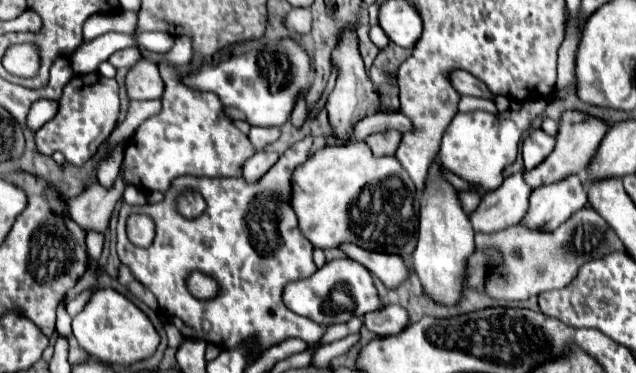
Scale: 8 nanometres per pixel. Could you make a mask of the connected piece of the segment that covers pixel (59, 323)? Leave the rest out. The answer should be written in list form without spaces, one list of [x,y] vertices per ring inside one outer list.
[[[60,302],[60,306],[58,306],[58,320],[56,320],[56,330],[58,330],[58,334],[60,334],[60,336],[64,336],[64,338],[70,338],[70,336],[72,336],[70,322],[72,322],[72,318],[68,316],[68,312],[66,312],[64,304]]]

